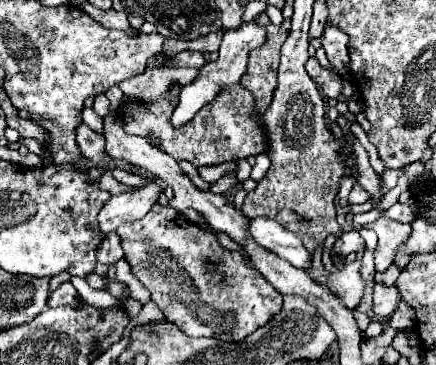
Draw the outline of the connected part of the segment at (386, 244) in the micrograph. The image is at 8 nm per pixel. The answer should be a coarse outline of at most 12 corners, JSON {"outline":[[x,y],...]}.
{"outline":[[378,218],[376,250],[396,250],[412,232],[410,224]]}

